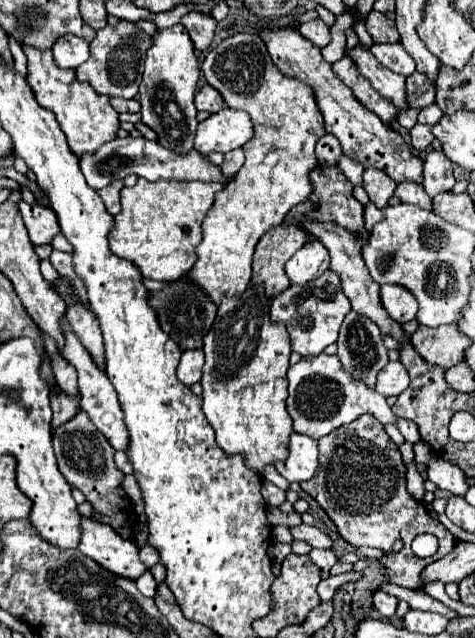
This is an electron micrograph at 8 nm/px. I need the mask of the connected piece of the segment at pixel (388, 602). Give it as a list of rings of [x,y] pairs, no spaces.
[[[379,589],[379,591],[373,593],[373,607],[375,607],[381,615],[385,615],[385,617],[393,617],[397,605],[399,605],[399,599],[387,595],[385,591]]]

